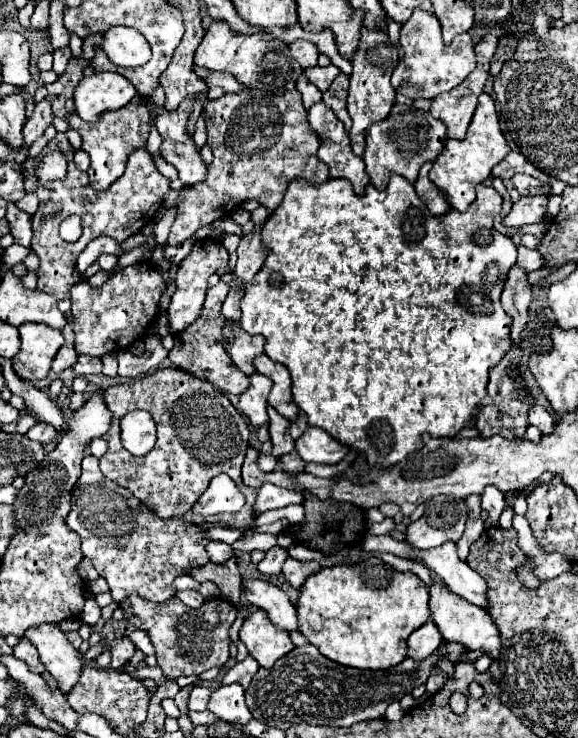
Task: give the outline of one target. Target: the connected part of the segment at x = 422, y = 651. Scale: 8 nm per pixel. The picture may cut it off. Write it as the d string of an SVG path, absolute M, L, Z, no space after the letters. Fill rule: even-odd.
M427 620L419 630L415 630L411 636L409 636L409 648L407 648L407 656L421 662L425 660L427 656L431 656L439 644L443 642L443 636L441 632L437 630L435 622L433 620Z

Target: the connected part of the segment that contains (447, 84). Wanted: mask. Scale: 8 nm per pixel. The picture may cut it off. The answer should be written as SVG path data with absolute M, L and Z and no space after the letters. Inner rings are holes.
M423 10L413 12L413 16L403 24L401 46L405 50L405 60L395 68L391 84L397 92L405 94L411 100L415 100L415 98L431 100L437 94L453 90L477 66L475 52L473 52L475 44L473 44L471 34L463 32L463 34L455 36L451 46L445 46L443 40L441 40L439 20L431 12L423 12Z

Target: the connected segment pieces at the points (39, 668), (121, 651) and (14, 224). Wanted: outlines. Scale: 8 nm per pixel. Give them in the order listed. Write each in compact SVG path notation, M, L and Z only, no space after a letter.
M21 638L21 640L17 642L17 646L13 648L13 656L19 658L19 660L23 660L23 662L29 666L31 672L35 672L35 674L43 674L43 672L45 672L45 666L43 666L41 660L39 660L37 648L35 648L27 638Z
M127 636L115 640L115 644L111 646L111 656L113 656L111 668L113 668L113 670L123 668L123 666L133 658L133 654L135 654L135 646L133 646L133 642L131 642Z
M11 202L9 208L7 208L7 216L5 218L7 218L9 226L11 226L11 234L13 234L15 242L21 244L21 246L25 246L25 248L31 248L31 236L33 236L33 232L31 232L31 216L25 214L25 212L21 212Z

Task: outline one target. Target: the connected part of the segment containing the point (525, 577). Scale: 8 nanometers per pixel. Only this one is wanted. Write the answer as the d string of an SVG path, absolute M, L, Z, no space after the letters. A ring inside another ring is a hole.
M528 558L526 562L517 569L517 576L520 581L525 582L525 586L539 586L539 580L533 578L533 568L533 558Z

